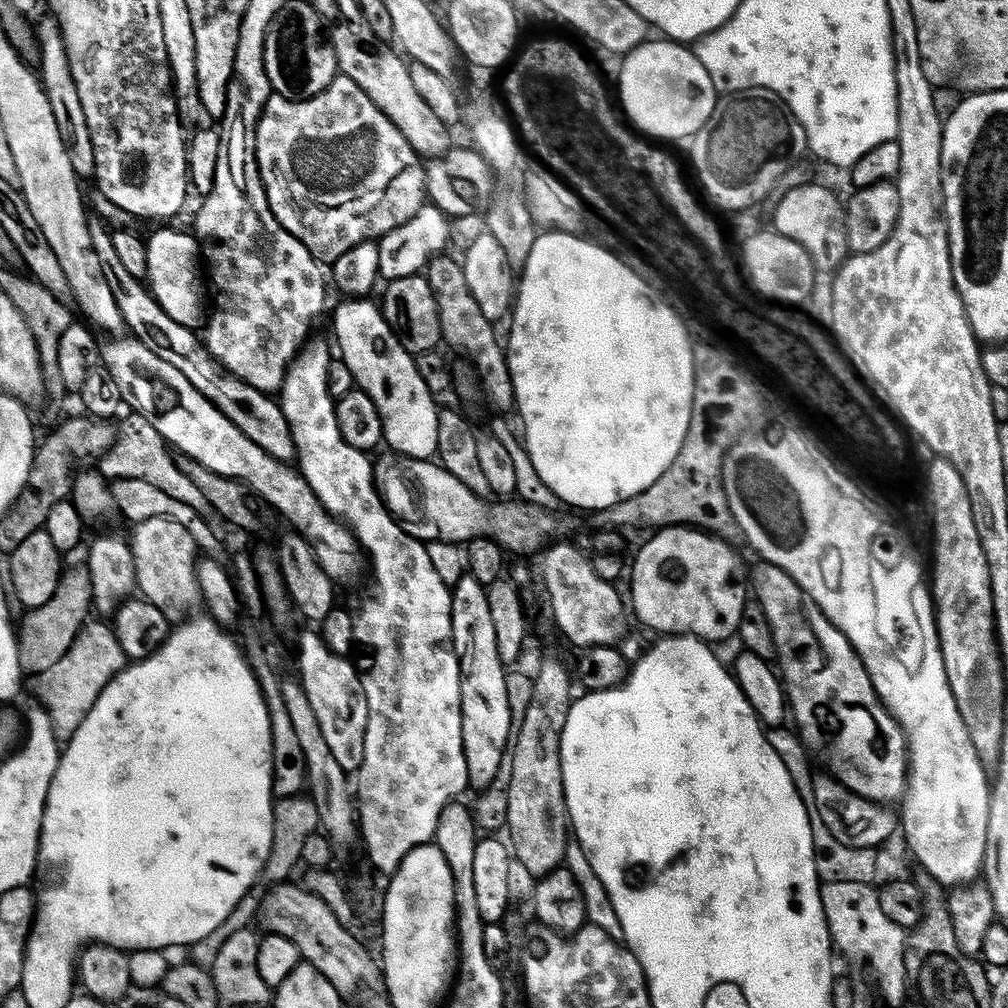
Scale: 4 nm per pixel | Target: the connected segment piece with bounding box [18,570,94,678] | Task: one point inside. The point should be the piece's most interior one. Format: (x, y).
(45, 637)

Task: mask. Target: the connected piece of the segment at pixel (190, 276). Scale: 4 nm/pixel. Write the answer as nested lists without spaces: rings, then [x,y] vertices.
[[[162,230],[147,241],[147,283],[164,311],[182,327],[193,330],[203,325],[202,318],[202,270],[198,268],[198,244],[193,235]]]

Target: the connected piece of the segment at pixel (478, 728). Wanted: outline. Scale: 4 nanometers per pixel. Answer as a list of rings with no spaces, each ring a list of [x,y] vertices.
[[[471,576],[463,577],[453,589],[452,642],[454,654],[460,659],[463,750],[469,787],[473,791],[484,792],[495,781],[500,770],[500,761],[512,728],[512,714],[507,692],[508,672],[498,654],[487,589]]]

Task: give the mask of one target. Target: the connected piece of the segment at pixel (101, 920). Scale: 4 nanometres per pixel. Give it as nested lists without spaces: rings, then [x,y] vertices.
[[[189,623],[187,626],[180,626],[171,633],[167,643],[160,648],[149,660],[141,660],[125,667],[120,675],[116,676],[102,690],[98,702],[94,702],[94,710],[82,722],[78,734],[74,734],[72,740],[67,741],[63,749],[60,765],[56,771],[54,782],[50,786],[50,794],[46,802],[46,810],[42,818],[42,830],[40,831],[40,852],[36,858],[36,874],[34,877],[34,895],[36,898],[35,919],[30,925],[28,934],[28,946],[24,949],[24,963],[28,965],[28,992],[25,994],[26,1002],[30,1000],[64,1000],[64,996],[73,996],[78,988],[78,961],[86,946],[103,946],[105,948],[118,948],[122,952],[134,953],[142,950],[154,950],[155,952],[168,946],[194,946],[203,940],[208,940],[232,915],[236,912],[236,907],[244,900],[244,884],[240,880],[260,880],[264,871],[264,864],[268,861],[268,851],[272,848],[272,809],[274,807],[274,795],[272,790],[272,736],[271,736],[271,716],[268,706],[260,691],[260,684],[256,680],[256,673],[245,659],[245,654],[237,648],[234,643],[215,623],[208,624]]]

